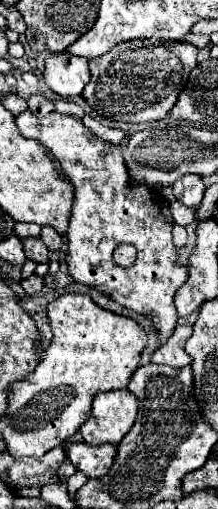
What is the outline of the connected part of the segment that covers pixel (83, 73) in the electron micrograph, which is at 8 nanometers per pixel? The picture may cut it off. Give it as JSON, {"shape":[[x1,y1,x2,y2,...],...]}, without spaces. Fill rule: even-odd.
{"shape":[[53,52,45,60,43,80,53,92,57,92,63,98,77,96,91,80,89,60,75,54]]}

